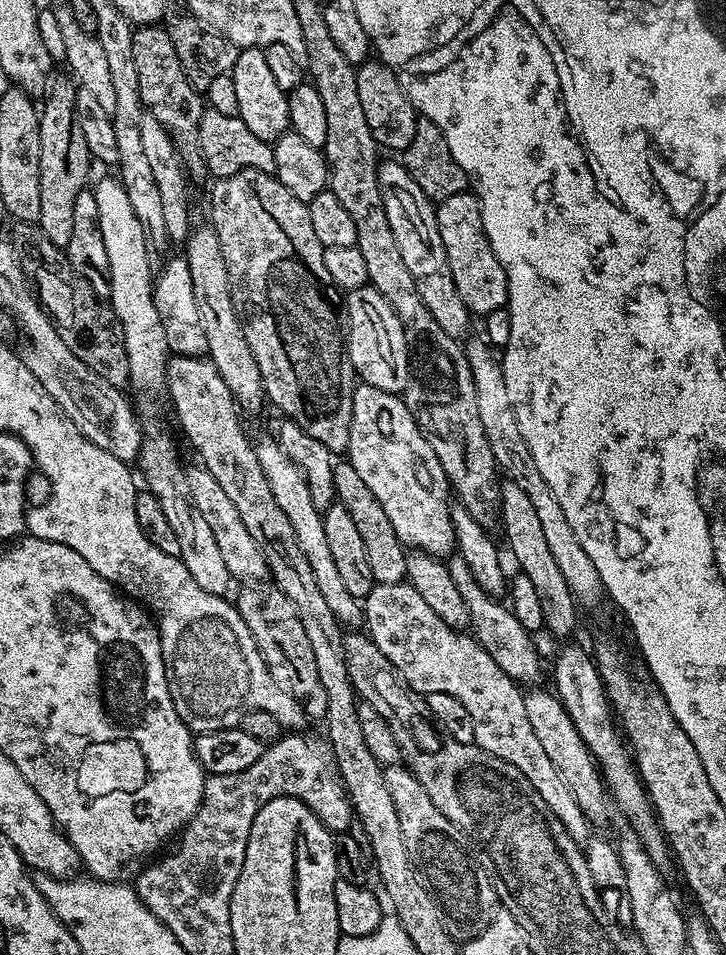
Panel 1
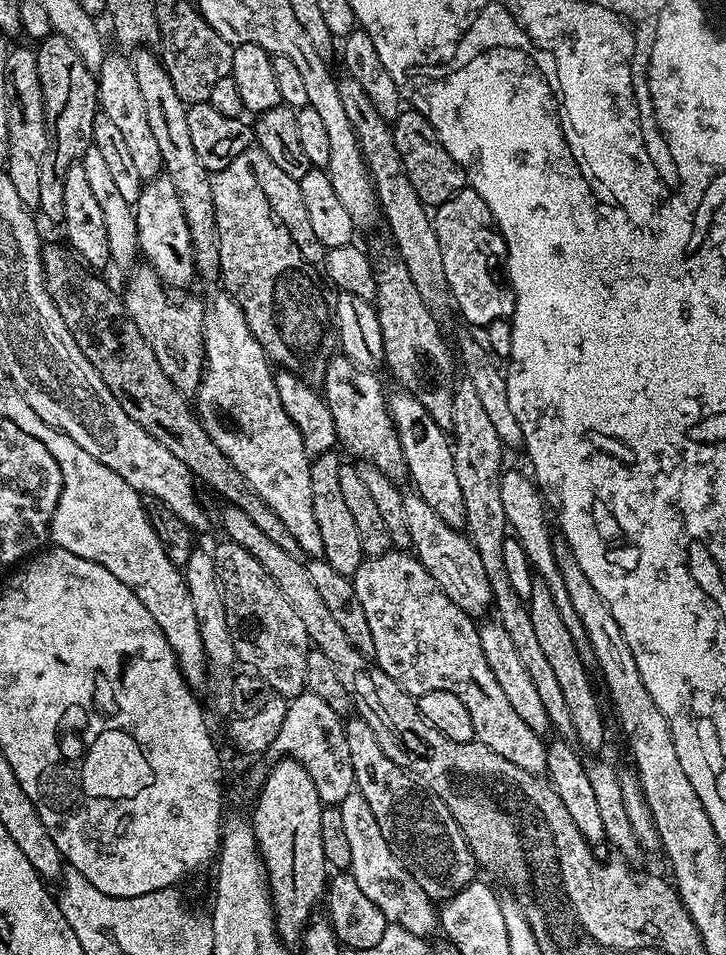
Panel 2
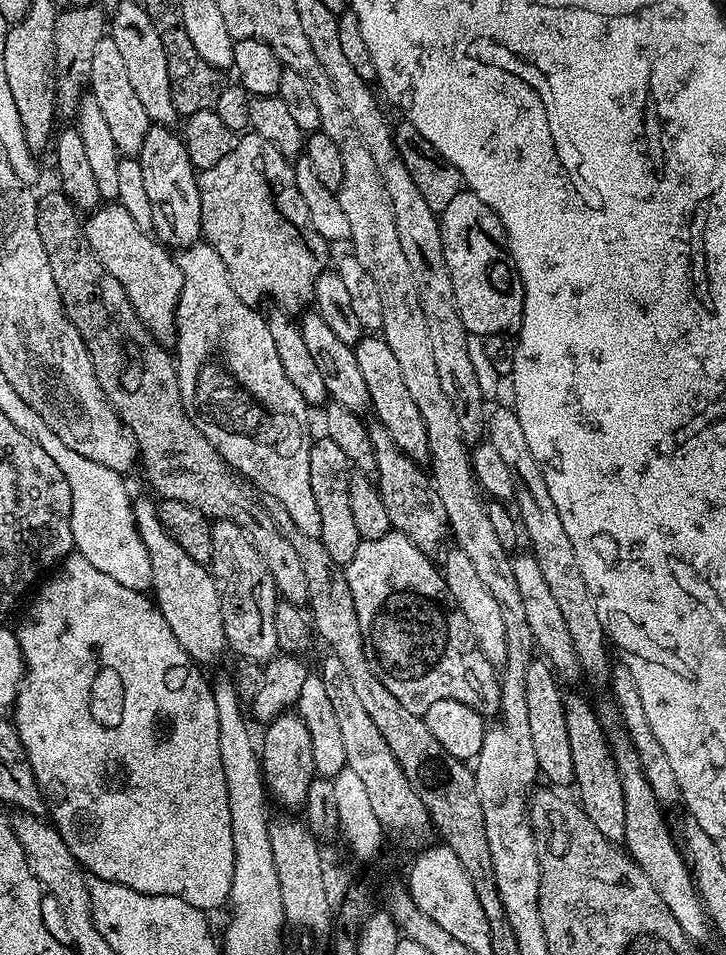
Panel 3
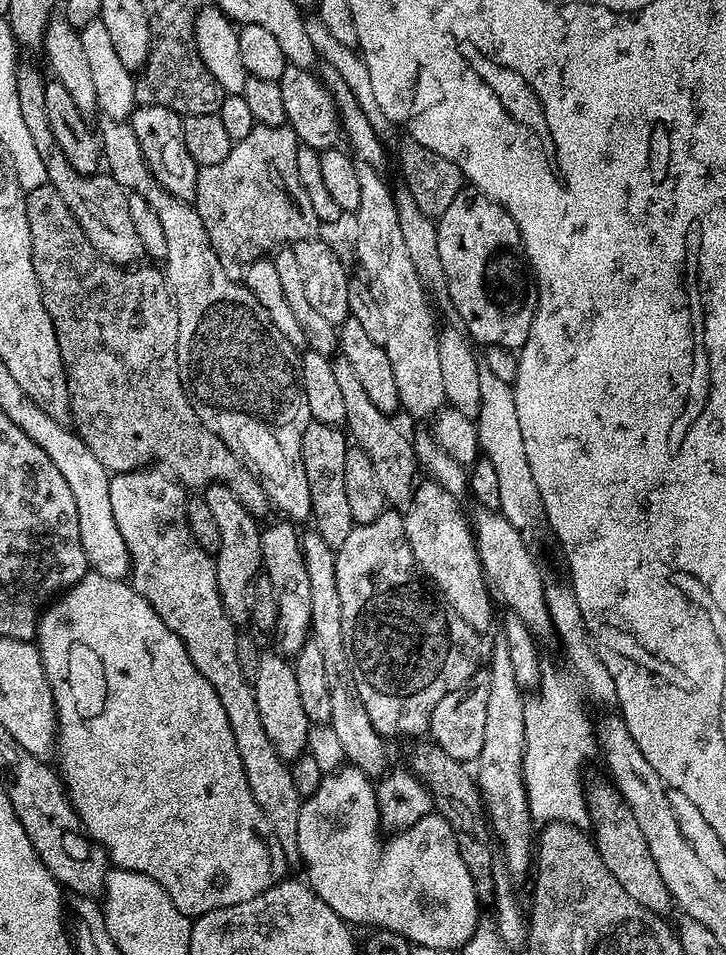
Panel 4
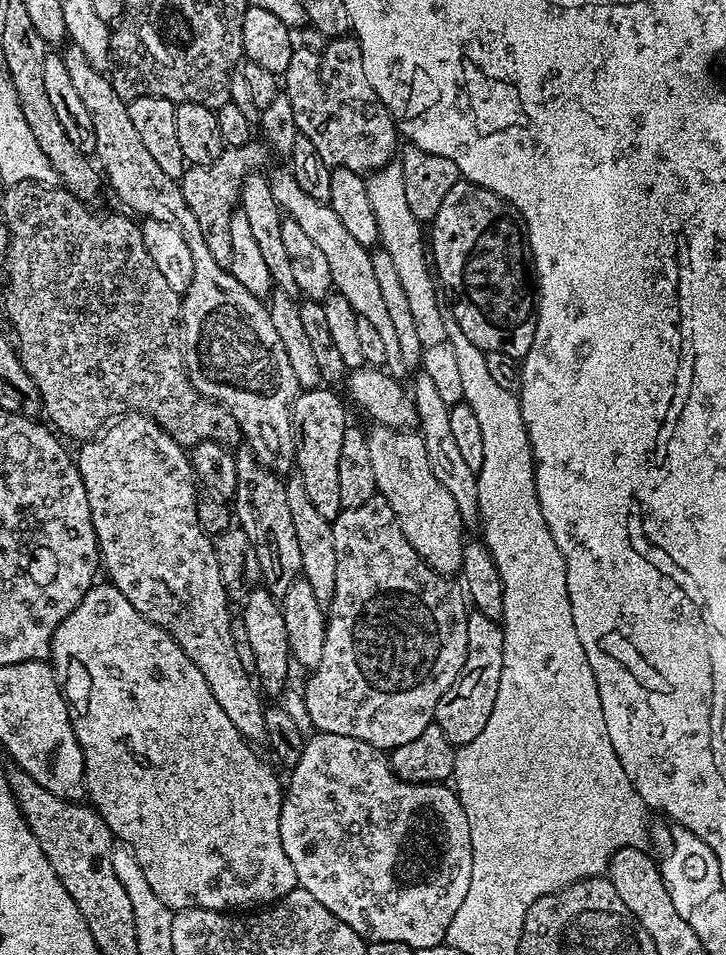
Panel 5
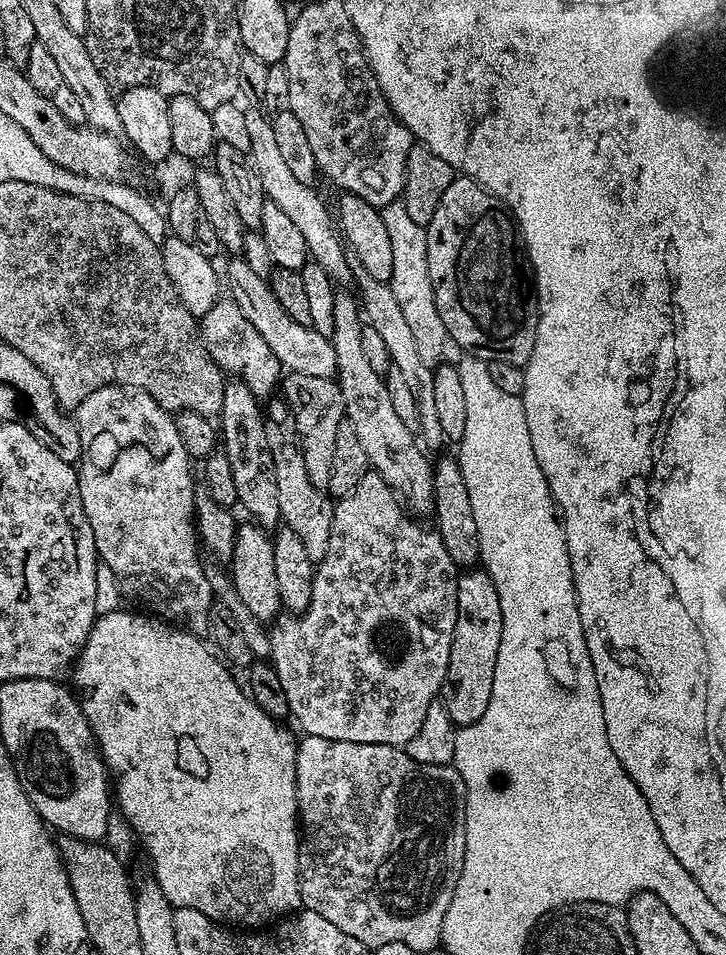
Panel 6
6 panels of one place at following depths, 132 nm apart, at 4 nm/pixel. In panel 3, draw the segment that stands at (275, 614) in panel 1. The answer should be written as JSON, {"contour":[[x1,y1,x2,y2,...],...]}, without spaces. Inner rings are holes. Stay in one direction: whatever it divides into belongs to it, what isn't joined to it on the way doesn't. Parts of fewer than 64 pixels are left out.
{"contour":[[218,520,213,523,214,554,210,571,220,595,220,609,224,623,224,638,237,657,267,662,277,655,280,643,274,626,274,610,278,603,276,583,266,570,266,562,254,550,250,538,234,522]]}

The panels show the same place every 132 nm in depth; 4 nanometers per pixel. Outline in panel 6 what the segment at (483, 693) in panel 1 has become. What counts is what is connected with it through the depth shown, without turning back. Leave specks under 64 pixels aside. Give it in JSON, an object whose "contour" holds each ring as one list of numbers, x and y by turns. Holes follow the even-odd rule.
{"contour":[[374,471,368,473,350,490,350,494,339,497,334,504,334,526,330,526,330,546,326,554,315,565,314,588,310,594,310,606,299,614,280,614,271,621,272,633,268,636,268,648,272,651,270,663,272,669,282,681,282,690,286,690,286,702,291,719,300,723,304,736,330,738,342,742,359,744,385,744,399,748,410,742,414,734,422,727,422,718,426,710,441,695,446,670,450,662,450,646,454,638,454,622,458,618,458,590,456,564,446,554,442,538,431,527,423,528,410,515,409,509,402,503,395,488,391,488,382,477]]}

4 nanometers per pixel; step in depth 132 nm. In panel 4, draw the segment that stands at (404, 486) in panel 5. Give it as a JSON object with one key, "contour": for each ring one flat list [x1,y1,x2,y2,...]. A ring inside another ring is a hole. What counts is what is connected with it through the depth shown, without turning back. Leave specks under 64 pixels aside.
{"contour":[[428,478,417,483,410,501,411,507,403,513,406,538,414,550,416,567,434,585,444,603,450,605,477,634,492,624,494,596,484,577,476,538,470,520,460,509,461,501,452,496,442,485],[413,507,413,508,412,508],[412,508,412,509,411,509],[436,583,436,584,435,584]]}

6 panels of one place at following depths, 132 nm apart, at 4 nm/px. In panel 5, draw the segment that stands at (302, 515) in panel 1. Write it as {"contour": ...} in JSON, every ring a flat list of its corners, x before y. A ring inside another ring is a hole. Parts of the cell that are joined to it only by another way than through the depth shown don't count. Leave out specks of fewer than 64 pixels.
{"contour":[[69,43,62,55,66,62,66,71,70,74,77,93,82,98,86,110,90,110,90,118,94,122,94,138,96,139,95,159,102,169,103,179,116,191,116,196,133,213,141,212,141,217,149,220,170,222,182,230,182,238,186,238,186,246,190,246,190,254,194,254,194,276,190,286,182,293,180,319,184,338,184,365,188,371,190,382,198,394,216,404,223,406,227,412,234,414,240,427,243,443,252,449,257,460,262,461,271,472,285,474,292,472,296,458,296,433,292,430,292,407,302,389,290,366,289,355,274,330,268,313,269,305,261,297,250,294,238,278,234,278,227,267,214,262,214,254,206,247,202,238,202,230,198,226,198,218,194,218,194,210,186,206,186,198,180,189,180,181,170,178,154,162,153,156,147,152,142,138,138,138,138,130,134,130,134,122,130,122,130,114,125,100,118,98,111,79,105,73,94,70,90,66,86,54,78,50,78,46]]}

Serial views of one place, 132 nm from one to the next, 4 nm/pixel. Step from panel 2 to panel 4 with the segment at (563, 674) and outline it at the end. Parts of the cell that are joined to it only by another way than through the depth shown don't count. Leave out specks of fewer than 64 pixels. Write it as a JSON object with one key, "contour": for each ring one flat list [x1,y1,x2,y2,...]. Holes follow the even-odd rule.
{"contour":[[589,779,584,789,592,843,596,845,606,870,614,874,618,886,622,886,622,890,626,890,630,898,634,898,636,902,642,902,646,910,661,914,667,913,667,908,673,907,674,901,668,893,666,882,662,882,662,874,658,874,658,866,650,855,650,846,646,846,646,838,642,834,642,829,638,827,634,813,631,812,630,806,622,798,615,784,611,779,603,779]]}

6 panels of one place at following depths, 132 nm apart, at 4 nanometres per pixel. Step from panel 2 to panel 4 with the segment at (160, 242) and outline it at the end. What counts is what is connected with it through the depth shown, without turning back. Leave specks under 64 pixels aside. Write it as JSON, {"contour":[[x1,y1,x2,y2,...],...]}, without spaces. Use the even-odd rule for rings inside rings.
{"contour":[[149,104,137,106,133,110,130,123,134,130,134,138,138,138,138,146,142,146,144,160,152,171,152,176,174,198,195,201,196,173,198,171,194,158,190,158,190,150,186,150,184,141,184,117,174,110,166,110,162,106]]}

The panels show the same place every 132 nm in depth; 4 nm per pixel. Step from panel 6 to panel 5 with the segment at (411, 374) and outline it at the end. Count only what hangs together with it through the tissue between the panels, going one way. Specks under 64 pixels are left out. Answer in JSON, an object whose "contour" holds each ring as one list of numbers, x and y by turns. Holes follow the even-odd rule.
{"contour":[[421,371,416,381,410,384,410,395,416,401,416,417,420,437,426,442,426,456,430,458,430,470,438,477,438,482,446,486,447,492,454,494,454,502,458,502,458,514,464,519,465,525,479,525,480,503,478,502,478,482,476,472,466,466,460,449,450,430,449,405,442,400,428,373]]}

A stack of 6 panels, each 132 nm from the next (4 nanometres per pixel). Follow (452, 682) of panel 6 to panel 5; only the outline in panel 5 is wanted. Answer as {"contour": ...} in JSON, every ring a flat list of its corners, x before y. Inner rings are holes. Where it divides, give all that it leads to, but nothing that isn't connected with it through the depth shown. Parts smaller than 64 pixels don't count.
{"contour":[[475,610,469,611,466,622,466,662,457,678,442,694,442,698,436,707,436,718,434,723,440,727,442,734,450,738,453,746,459,746,466,742,474,742,478,734,482,734,482,729,486,722,490,722,490,710,494,710,494,698,498,698,498,682,502,682,502,650,504,649,504,630,497,621,486,618,486,614]]}

